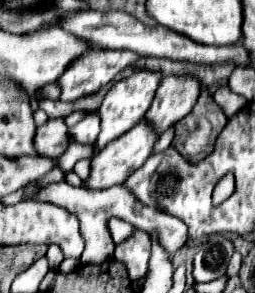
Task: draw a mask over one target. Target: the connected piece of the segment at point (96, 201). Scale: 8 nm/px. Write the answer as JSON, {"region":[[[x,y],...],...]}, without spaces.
{"region":[[[65,181],[63,183],[51,183],[51,185],[47,185],[47,189],[43,189],[39,193],[37,201],[47,201],[47,203],[53,203],[53,205],[65,207],[79,217],[81,235],[85,239],[85,251],[81,255],[83,265],[101,263],[105,259],[112,258],[115,245],[107,227],[107,222],[111,217],[119,217],[119,219],[131,223],[135,229],[143,229],[147,233],[151,233],[151,231],[157,233],[159,245],[163,247],[163,251],[167,255],[173,255],[187,241],[187,231],[185,231],[185,225],[181,225],[181,219],[175,219],[175,217],[171,217],[171,215],[167,215],[167,213],[163,213],[155,207],[141,205],[135,199],[135,195],[129,189],[125,189],[123,185],[115,185],[115,187],[109,187],[109,189],[83,189],[83,187],[73,187]]]}

